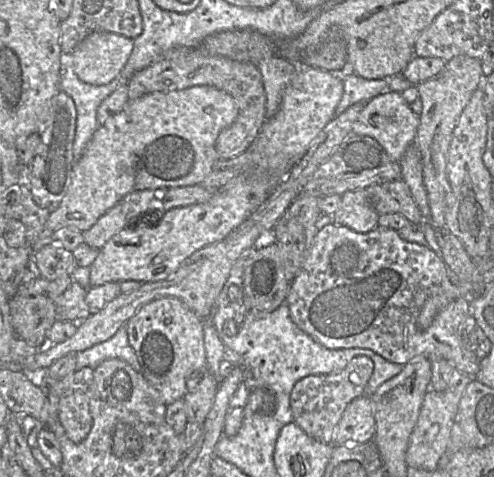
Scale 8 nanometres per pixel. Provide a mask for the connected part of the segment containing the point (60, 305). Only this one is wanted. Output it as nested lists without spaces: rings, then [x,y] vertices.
[[[74,281],[55,300],[57,320],[80,322],[88,318],[92,309],[86,303],[87,289]]]

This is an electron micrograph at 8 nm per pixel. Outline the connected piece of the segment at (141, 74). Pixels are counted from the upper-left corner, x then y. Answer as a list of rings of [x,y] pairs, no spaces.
[[[201,45],[168,50],[133,75],[127,85],[128,98],[131,100],[156,91],[170,92],[194,86],[212,86],[230,94],[238,106],[238,115],[217,137],[216,151],[220,159],[231,159],[248,150],[266,120],[266,95],[258,67],[251,62],[209,55]]]

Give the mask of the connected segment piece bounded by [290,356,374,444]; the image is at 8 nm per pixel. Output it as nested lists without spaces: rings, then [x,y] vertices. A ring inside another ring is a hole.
[[[356,356],[338,373],[311,375],[297,381],[290,394],[293,421],[312,438],[333,444],[335,427],[345,408],[353,399],[365,394],[373,369],[374,364],[370,358]]]

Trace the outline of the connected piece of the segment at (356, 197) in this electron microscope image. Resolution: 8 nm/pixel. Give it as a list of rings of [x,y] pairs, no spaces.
[[[366,189],[345,192],[333,222],[354,231],[366,233],[378,226],[379,213],[374,209]]]

